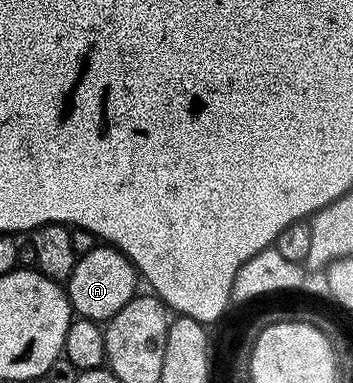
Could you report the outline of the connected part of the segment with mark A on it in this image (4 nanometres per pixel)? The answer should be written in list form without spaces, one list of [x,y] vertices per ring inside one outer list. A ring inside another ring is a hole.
[[[98,246],[90,250],[90,254],[77,259],[72,276],[66,282],[68,303],[71,304],[72,311],[77,317],[106,322],[137,295],[136,280],[138,284],[136,267],[117,248]]]

